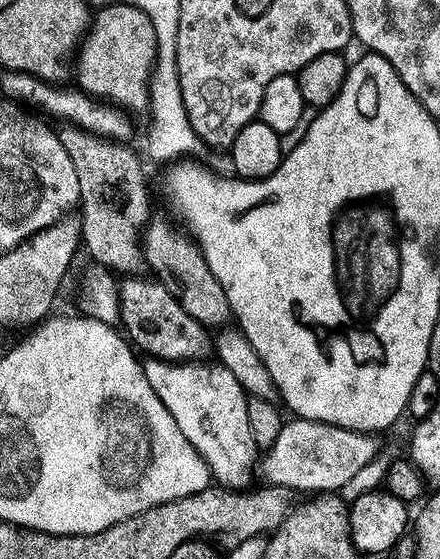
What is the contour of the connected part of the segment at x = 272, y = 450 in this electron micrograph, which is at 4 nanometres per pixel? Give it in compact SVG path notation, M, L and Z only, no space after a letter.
M288 420L274 443L262 454L261 469L263 465L263 477L267 480L264 482L268 486L283 485L292 491L337 491L380 452L381 445L375 440L372 434L327 425L323 421Z

